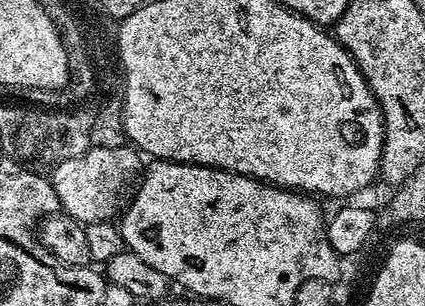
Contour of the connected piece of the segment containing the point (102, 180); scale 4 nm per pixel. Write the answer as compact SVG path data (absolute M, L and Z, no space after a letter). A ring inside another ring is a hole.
M129 144L120 147L92 147L68 163L60 163L52 170L54 190L63 214L74 221L91 225L97 221L114 221L134 202L138 186L144 176L144 157Z

